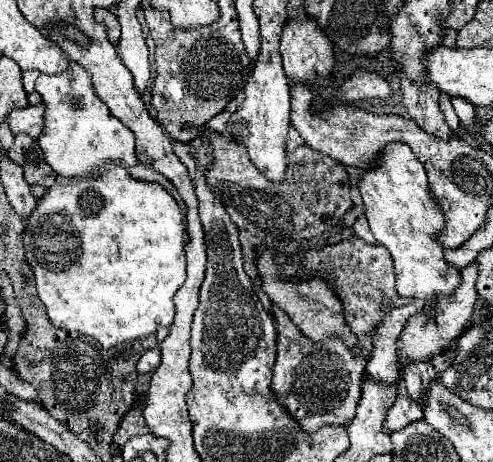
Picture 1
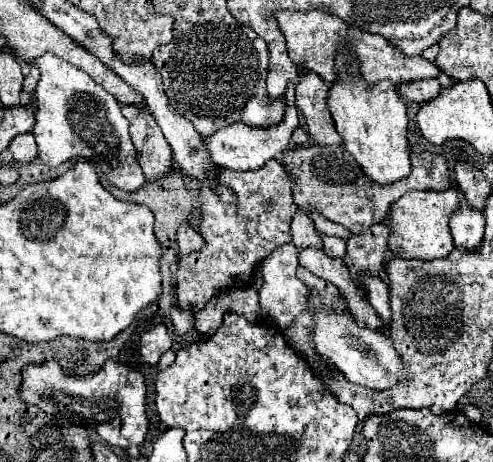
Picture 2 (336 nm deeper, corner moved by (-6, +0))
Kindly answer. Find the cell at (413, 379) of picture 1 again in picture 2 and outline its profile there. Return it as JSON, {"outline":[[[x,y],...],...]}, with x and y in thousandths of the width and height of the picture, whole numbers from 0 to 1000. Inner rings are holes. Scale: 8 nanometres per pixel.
{"outline":[[[736,597],[740,606],[740,623],[748,628],[748,658],[761,667],[765,684],[773,688],[781,719],[793,714],[793,658],[789,658],[789,623],[773,602],[753,602],[753,597]]]}

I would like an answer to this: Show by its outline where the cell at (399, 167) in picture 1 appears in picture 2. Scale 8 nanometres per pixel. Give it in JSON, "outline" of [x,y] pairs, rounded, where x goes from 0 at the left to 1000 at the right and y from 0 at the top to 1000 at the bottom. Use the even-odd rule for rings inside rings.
{"outline":[[[692,113],[684,121],[684,134],[688,134],[684,156],[692,160],[692,173],[684,173],[667,199],[667,238],[675,247],[680,277],[692,290],[700,320],[712,329],[720,351],[732,359],[736,377],[761,398],[793,398],[793,394],[813,390],[817,381],[830,381],[834,372],[834,312],[826,299],[830,255],[826,255],[826,234],[813,208],[805,203],[801,186],[793,186],[793,177],[769,177],[761,186],[744,182],[736,169],[728,169],[724,134],[708,113]]]}

